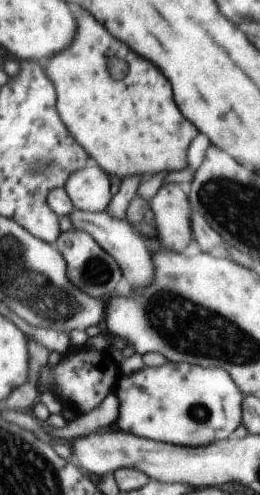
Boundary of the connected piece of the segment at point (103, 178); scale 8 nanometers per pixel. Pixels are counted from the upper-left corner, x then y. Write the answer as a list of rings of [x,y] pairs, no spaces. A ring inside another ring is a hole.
[[[94,162],[75,172],[65,187],[79,210],[105,212],[114,202],[111,174]]]

